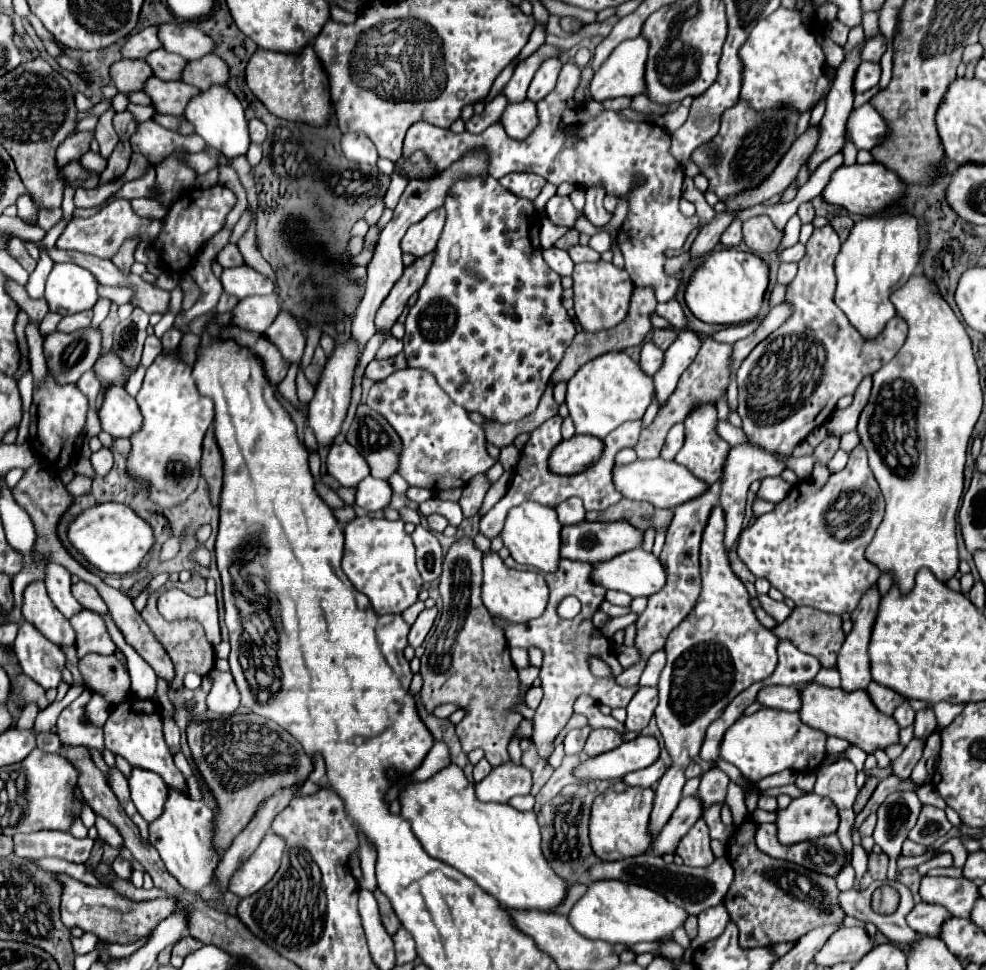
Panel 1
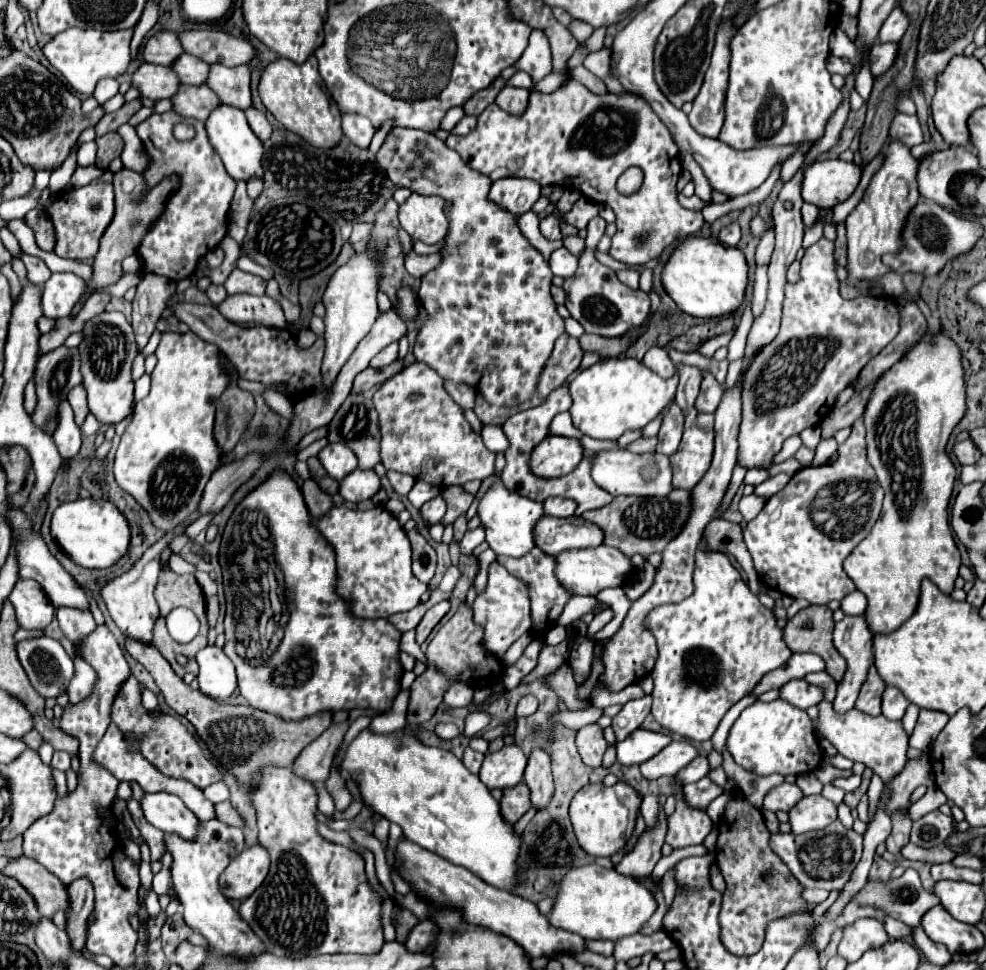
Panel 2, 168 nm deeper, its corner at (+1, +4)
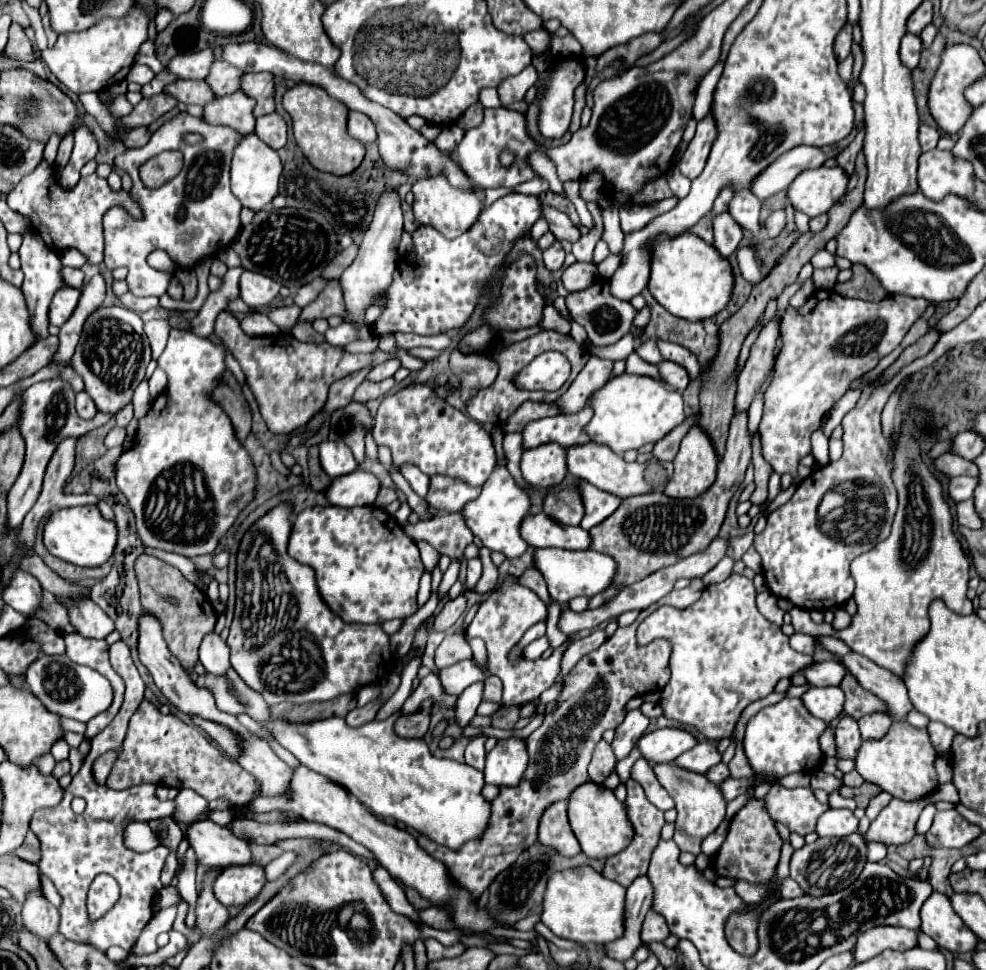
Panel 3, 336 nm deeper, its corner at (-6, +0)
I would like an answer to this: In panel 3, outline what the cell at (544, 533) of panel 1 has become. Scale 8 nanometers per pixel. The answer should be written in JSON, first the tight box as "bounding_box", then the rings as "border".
{"bounding_box":[463,426,531,559],"border":[[[494,426],[491,431],[491,438],[495,447],[497,464],[495,469],[493,469],[493,475],[487,479],[487,483],[483,485],[483,491],[481,495],[467,503],[463,507],[463,515],[465,515],[465,521],[467,521],[467,527],[473,531],[475,537],[481,539],[481,543],[485,547],[489,547],[491,551],[499,551],[503,553],[507,559],[515,559],[515,557],[521,557],[525,551],[527,551],[527,543],[523,541],[519,529],[521,529],[521,523],[523,519],[529,515],[531,511],[531,499],[529,495],[525,495],[525,491],[521,491],[513,477],[509,475],[507,467],[501,463],[504,458],[504,451],[502,447],[502,442],[504,438],[504,431],[500,426]]]}

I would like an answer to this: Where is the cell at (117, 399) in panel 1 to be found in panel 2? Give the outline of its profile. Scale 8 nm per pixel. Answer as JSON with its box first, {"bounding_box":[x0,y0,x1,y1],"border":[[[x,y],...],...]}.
{"bounding_box":[80,311,140,425],"border":[[[104,311],[82,327],[82,343],[80,351],[80,373],[84,377],[82,385],[88,391],[88,407],[96,415],[100,423],[116,425],[122,421],[134,403],[134,381],[132,381],[132,361],[140,353],[134,329],[124,313],[120,311]]]}

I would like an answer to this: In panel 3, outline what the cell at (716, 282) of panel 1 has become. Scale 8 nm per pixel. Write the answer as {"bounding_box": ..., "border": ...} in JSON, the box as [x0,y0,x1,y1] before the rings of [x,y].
{"bounding_box":[649,233,735,321],"border":[[[683,233],[679,239],[667,239],[665,235],[659,235],[653,249],[649,291],[669,313],[687,321],[695,321],[709,319],[711,315],[723,311],[727,299],[731,299],[735,277],[731,263],[723,259],[711,243],[691,233]]]}

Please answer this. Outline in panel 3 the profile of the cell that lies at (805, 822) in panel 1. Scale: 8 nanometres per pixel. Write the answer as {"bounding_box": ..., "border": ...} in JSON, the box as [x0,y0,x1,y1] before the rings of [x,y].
{"bounding_box":[815,809,857,837],"border":[[[827,809],[815,827],[819,837],[845,837],[857,831],[857,819],[849,809]]]}

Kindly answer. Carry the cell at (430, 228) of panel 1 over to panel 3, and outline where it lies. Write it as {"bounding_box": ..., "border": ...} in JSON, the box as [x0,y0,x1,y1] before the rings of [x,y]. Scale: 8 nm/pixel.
{"bounding_box":[411,177,483,239],"border":[[[445,177],[419,179],[417,183],[413,183],[411,191],[415,195],[415,201],[413,201],[415,221],[419,225],[431,225],[431,227],[435,227],[445,239],[455,239],[461,233],[465,233],[477,221],[477,217],[481,213],[481,207],[483,207],[481,199],[475,193],[451,187]]]}

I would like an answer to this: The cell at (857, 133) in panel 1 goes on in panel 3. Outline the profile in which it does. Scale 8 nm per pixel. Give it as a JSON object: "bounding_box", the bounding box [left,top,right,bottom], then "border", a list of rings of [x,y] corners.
{"bounding_box":[919,125,941,151],"border":[[[921,125],[919,127],[919,143],[921,143],[921,149],[923,151],[933,149],[937,145],[939,137],[941,137],[941,131],[937,131],[937,129],[929,127],[929,125]]]}

